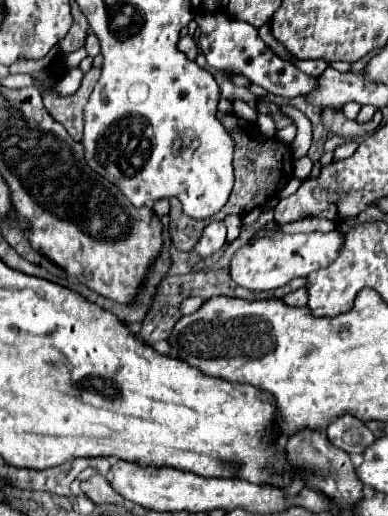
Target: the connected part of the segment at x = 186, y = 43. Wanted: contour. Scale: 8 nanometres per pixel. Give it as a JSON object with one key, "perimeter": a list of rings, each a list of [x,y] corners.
{"perimeter":[[[185,36],[185,38],[181,38],[181,40],[179,40],[179,50],[181,50],[189,60],[195,60],[195,58],[197,58],[197,54],[199,54],[197,44],[193,42],[193,38],[191,38],[191,36]]]}

